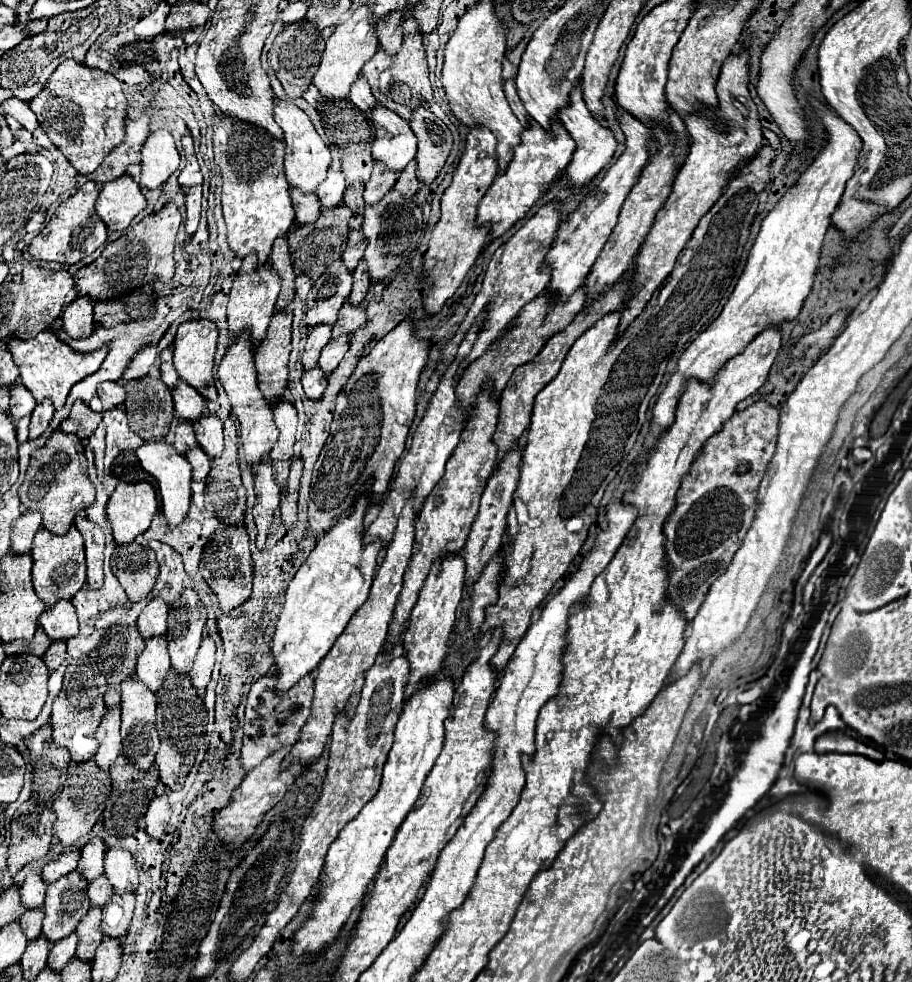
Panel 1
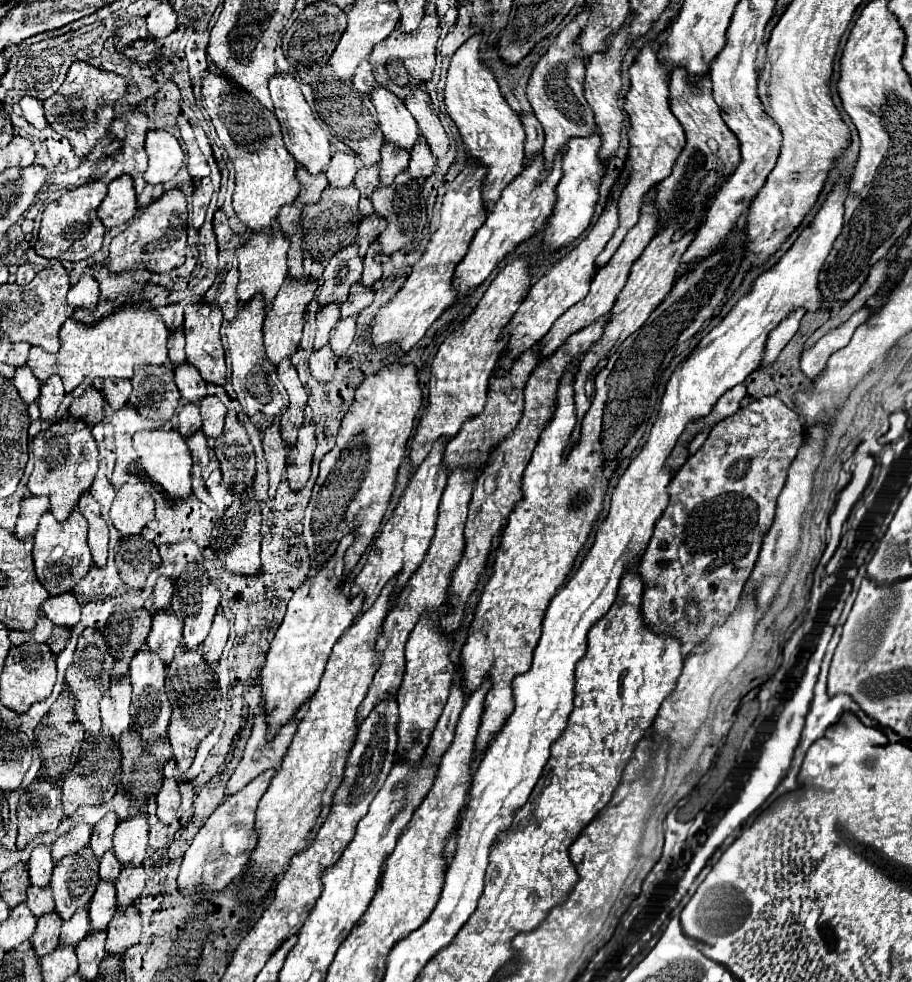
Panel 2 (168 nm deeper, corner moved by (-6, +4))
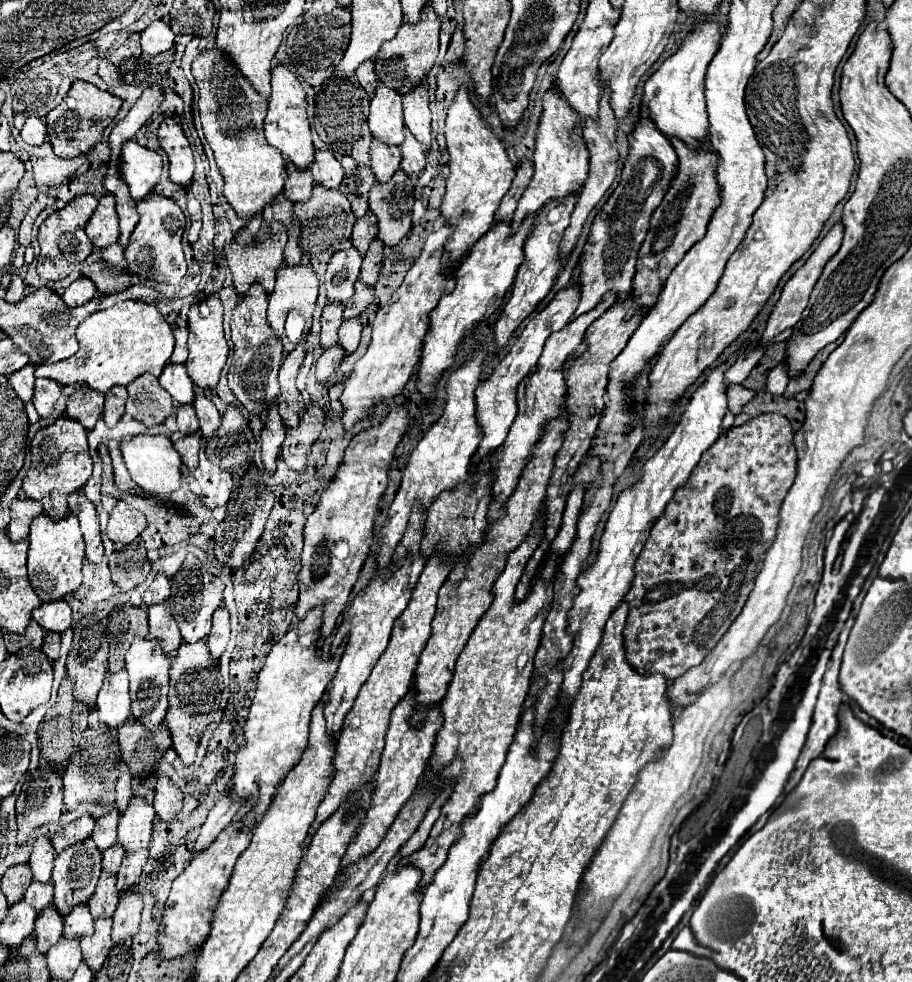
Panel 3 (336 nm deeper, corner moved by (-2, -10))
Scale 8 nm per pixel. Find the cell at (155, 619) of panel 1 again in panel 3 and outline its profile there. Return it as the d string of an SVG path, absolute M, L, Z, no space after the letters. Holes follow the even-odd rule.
M159 572L155 576L155 580L151 582L151 586L145 590L143 602L145 602L145 606L153 606L153 604L165 602L167 598L169 598L169 578L163 572Z

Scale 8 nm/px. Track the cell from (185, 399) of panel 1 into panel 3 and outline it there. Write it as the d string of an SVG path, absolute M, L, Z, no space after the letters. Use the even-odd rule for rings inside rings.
M167 364L159 376L161 386L173 396L177 404L191 404L193 402L193 380L189 378L183 364Z

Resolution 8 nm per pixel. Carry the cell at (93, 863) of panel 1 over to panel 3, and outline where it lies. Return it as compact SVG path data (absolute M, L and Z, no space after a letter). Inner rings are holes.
M111 808L111 812L103 814L101 818L97 818L95 822L95 830L93 830L93 840L95 844L99 846L101 852L105 852L113 842L115 842L115 836L117 836L117 822L119 822L119 810L117 808Z

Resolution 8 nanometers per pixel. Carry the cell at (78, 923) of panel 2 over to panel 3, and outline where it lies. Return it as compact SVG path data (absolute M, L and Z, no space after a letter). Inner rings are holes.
M79 904L73 908L69 916L65 916L65 938L81 938L81 936L91 936L93 934L93 916L89 912L87 904Z

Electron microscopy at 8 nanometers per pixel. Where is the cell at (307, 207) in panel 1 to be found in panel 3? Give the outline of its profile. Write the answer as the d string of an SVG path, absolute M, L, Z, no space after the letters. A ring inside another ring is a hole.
M285 162L287 170L287 182L285 182L285 198L291 202L307 202L313 190L313 176L309 170L299 170L297 166Z

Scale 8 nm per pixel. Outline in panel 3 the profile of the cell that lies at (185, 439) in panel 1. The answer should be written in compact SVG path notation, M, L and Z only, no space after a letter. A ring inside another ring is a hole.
M183 404L177 408L177 426L181 434L193 434L199 430L199 420L191 404Z

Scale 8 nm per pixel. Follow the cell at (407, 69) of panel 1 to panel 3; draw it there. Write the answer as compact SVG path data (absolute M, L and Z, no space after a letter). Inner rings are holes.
M429 6L421 10L421 18L417 24L403 22L397 36L389 40L389 44L383 44L377 52L375 74L379 76L379 80L389 88L395 88L401 96L409 94L419 84L419 80L427 76L427 72L433 68L433 62L439 50L440 30L441 19L435 16L434 9Z

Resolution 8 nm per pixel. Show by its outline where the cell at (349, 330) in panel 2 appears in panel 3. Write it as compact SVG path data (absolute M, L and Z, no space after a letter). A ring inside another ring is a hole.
M351 318L351 320L345 320L339 328L339 344L343 346L343 350L347 354L355 352L357 346L359 346L359 340L361 340L361 330L363 330L363 324L359 318Z

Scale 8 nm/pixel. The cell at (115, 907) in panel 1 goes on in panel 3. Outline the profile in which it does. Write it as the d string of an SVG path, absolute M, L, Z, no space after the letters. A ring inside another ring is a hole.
M145 850L145 852L129 852L129 854L125 854L123 864L121 864L119 872L117 872L117 888L119 888L121 892L133 888L133 884L139 882L141 868L145 866L147 858L149 858L149 850Z

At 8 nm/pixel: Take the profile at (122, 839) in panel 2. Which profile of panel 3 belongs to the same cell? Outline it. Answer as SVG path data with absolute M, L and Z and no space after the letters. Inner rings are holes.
M133 796L129 800L127 810L121 814L119 834L117 834L119 842L127 852L137 852L149 846L153 820L155 820L153 806L145 798Z

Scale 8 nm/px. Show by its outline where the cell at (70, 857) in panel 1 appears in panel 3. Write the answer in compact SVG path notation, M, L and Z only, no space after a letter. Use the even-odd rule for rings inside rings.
M83 814L81 818L57 828L55 836L53 836L53 848L55 852L61 852L67 846L73 846L77 842L83 842L91 836L95 826L95 818L91 814Z

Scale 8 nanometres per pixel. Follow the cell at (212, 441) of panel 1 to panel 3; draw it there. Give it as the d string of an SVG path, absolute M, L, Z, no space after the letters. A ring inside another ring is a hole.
M195 386L195 400L193 406L197 410L197 418L201 422L201 436L203 438L211 438L215 434L215 430L221 424L221 414L217 412L215 404L205 396L205 392L201 388Z

